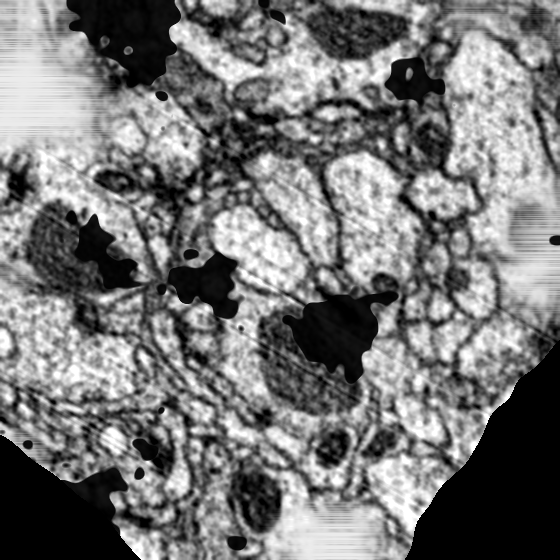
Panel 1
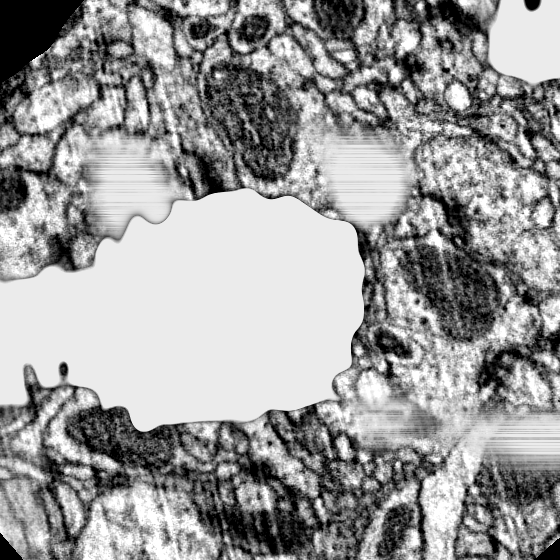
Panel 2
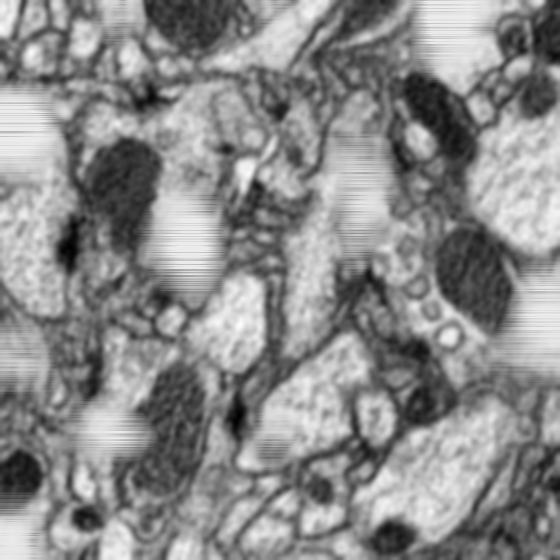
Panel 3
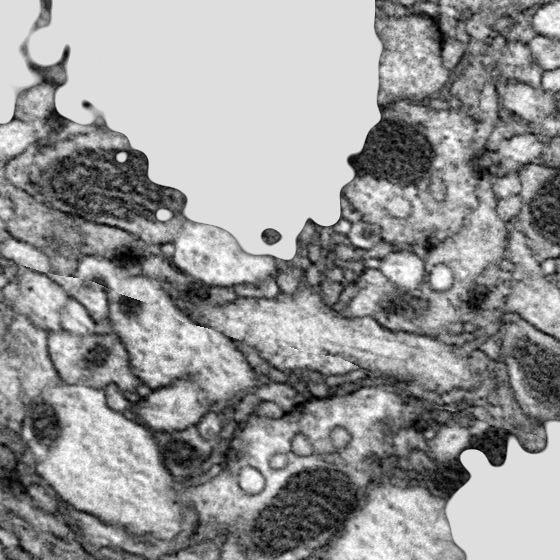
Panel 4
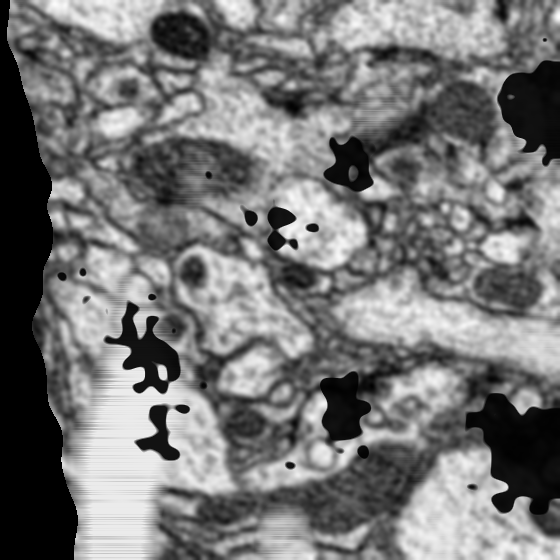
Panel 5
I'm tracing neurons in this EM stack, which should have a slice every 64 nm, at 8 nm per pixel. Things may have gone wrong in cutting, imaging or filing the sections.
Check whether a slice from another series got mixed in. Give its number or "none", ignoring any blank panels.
none

